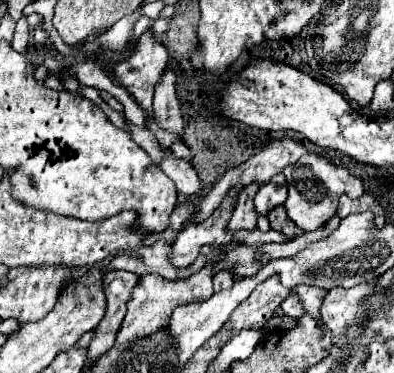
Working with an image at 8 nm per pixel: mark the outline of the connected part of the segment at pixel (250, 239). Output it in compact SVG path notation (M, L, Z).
M255 228L255 230L237 230L233 234L233 238L247 244L247 246L255 246L255 248L265 244L265 242L281 242L281 244L289 242L289 238L283 232L277 232L273 228L269 232L261 232L259 228Z

